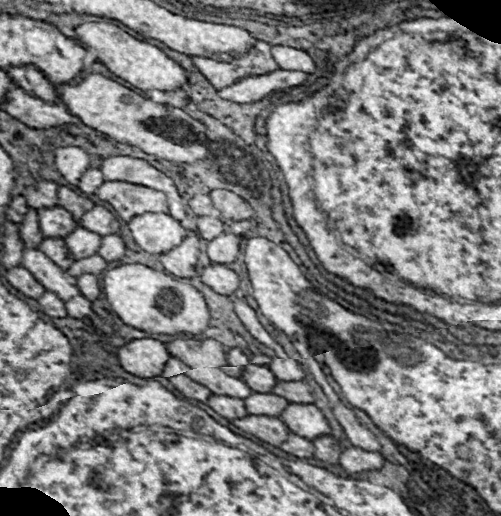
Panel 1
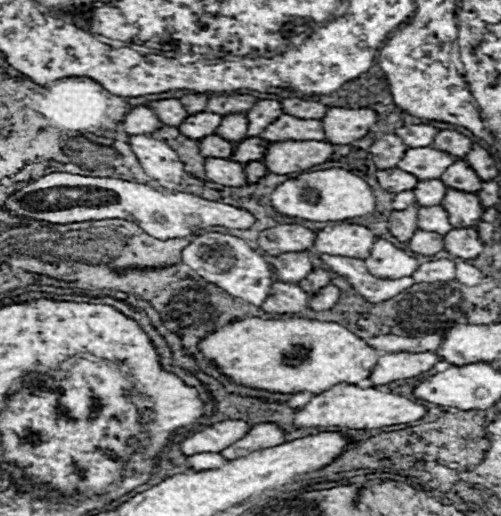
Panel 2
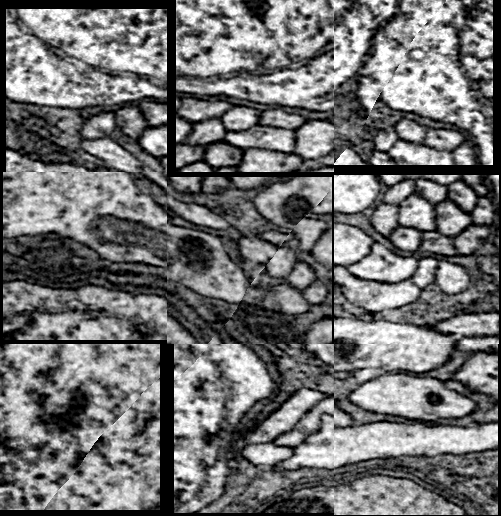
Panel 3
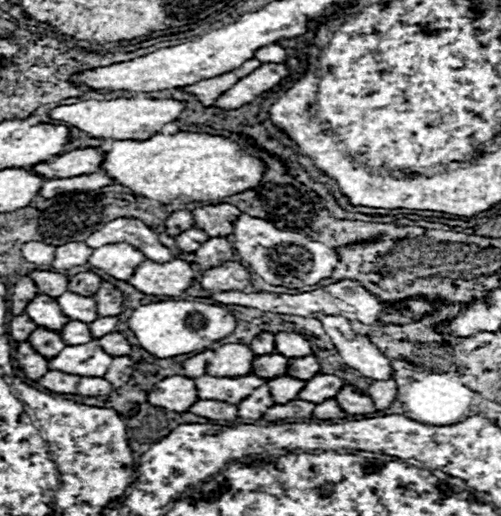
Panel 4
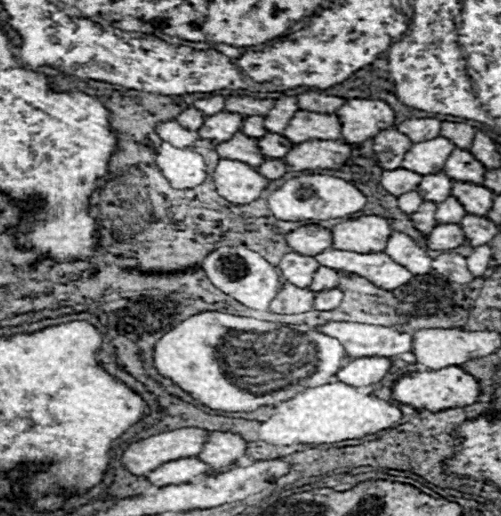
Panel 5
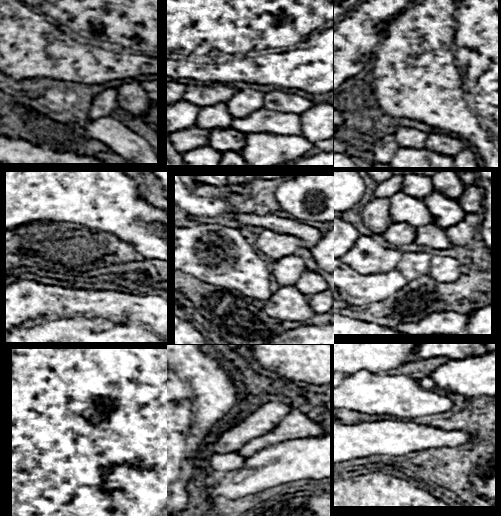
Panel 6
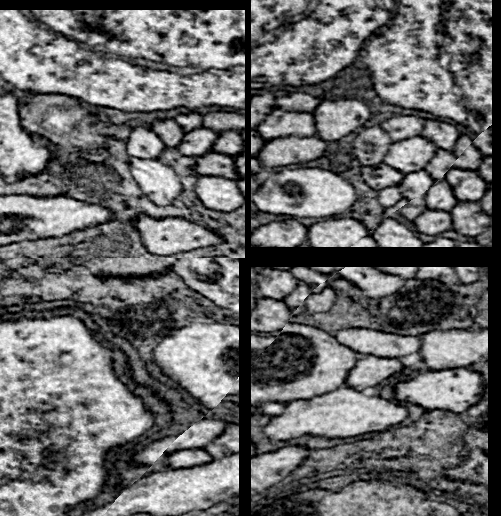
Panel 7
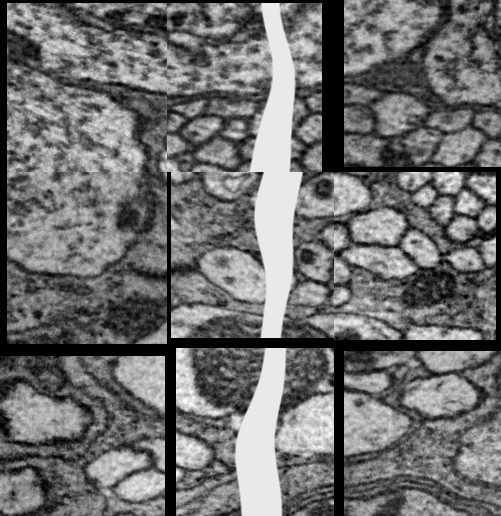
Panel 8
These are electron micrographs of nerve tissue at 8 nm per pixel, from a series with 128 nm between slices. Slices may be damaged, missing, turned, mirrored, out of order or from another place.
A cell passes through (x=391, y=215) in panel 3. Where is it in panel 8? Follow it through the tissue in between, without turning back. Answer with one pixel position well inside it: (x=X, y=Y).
(x=444, y=209)

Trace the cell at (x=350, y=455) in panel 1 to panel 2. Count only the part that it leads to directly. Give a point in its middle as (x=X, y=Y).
(x=142, y=120)

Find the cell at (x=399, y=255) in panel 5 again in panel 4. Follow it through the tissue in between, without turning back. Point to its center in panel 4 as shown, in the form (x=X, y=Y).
(x=119, y=260)

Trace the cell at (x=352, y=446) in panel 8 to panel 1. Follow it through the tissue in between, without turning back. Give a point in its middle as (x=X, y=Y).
(x=147, y=66)

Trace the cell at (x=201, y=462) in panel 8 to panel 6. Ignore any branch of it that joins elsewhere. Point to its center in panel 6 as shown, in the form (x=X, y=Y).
(x=295, y=426)

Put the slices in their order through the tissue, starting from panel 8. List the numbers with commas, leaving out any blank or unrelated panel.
8, 5, 7, 2, 4, 6, 3, 1

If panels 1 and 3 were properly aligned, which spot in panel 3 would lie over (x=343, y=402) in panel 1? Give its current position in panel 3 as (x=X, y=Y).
(x=120, y=168)

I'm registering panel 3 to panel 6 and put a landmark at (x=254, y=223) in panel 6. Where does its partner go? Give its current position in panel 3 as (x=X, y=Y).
(x=238, y=232)

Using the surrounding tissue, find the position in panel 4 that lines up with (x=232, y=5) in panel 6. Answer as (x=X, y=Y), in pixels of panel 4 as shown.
(x=281, y=502)

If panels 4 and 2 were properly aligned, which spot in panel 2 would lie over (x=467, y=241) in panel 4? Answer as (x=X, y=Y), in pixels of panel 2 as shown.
(x=33, y=262)

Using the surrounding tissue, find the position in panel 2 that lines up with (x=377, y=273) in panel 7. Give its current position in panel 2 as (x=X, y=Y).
(x=383, y=271)

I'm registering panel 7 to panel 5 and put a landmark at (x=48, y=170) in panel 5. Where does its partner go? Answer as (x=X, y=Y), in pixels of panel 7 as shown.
(x=35, y=187)

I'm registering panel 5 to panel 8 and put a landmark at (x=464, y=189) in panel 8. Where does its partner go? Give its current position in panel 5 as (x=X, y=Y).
(x=454, y=194)

